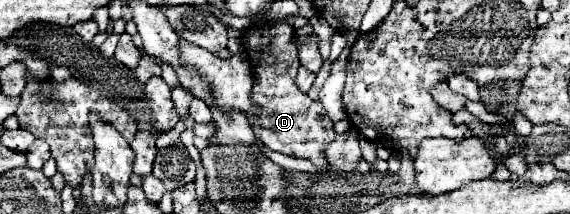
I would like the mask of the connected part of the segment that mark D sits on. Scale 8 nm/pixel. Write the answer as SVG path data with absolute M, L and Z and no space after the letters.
M264 20L260 24L252 24L242 36L242 46L246 58L250 60L250 70L254 72L254 88L250 98L258 104L260 114L248 116L250 126L256 132L256 138L274 152L308 158L314 166L326 168L328 162L324 158L324 148L336 138L334 124L326 116L326 110L318 100L310 100L297 88L295 79L298 68L298 48L296 48L296 32L284 20Z

